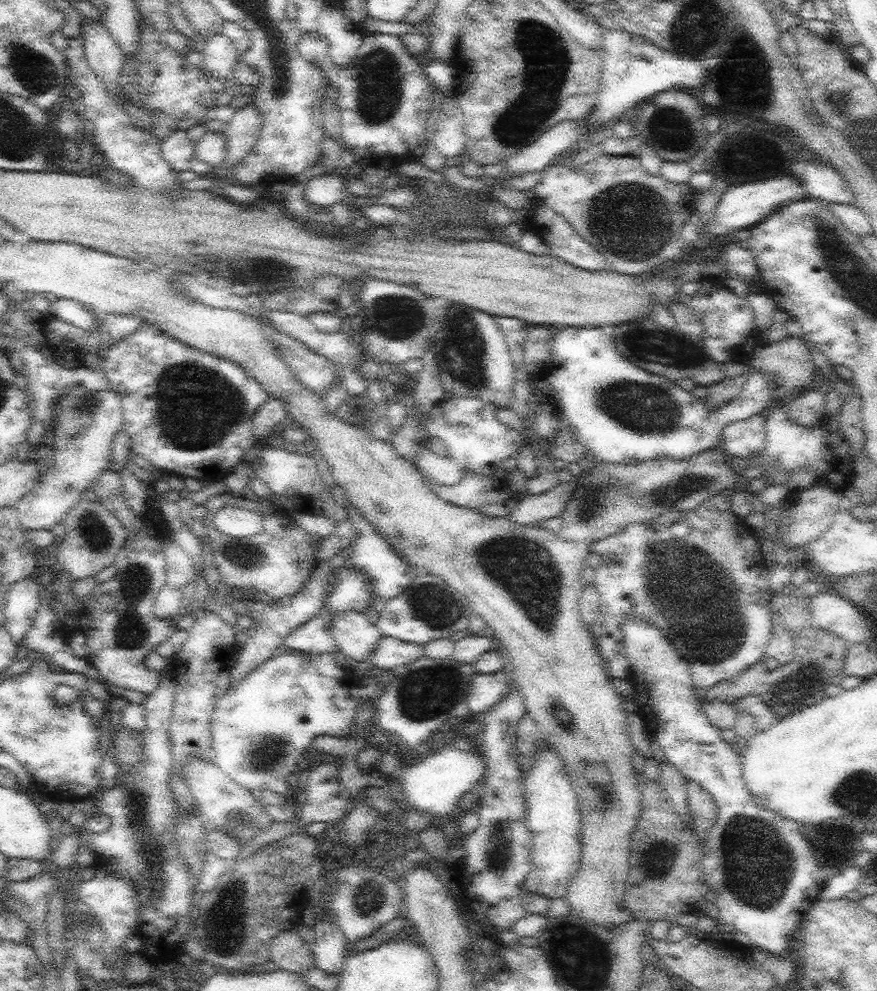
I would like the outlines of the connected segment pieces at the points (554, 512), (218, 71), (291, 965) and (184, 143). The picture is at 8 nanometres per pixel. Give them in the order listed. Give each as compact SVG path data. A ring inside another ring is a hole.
M577 479L567 483L559 483L551 490L542 494L526 496L520 500L520 504L510 512L510 520L522 526L536 524L540 520L560 517L568 500L572 498L577 487Z
M224 33L207 40L203 50L203 70L210 80L220 79L228 84L228 76L239 61L238 45Z
M286 931L271 942L271 960L282 970L306 975L315 967L315 956L312 945L306 944L297 931Z
M186 130L173 132L162 144L162 155L164 160L178 172L190 169L191 161L196 157L196 143L190 141L186 135Z

